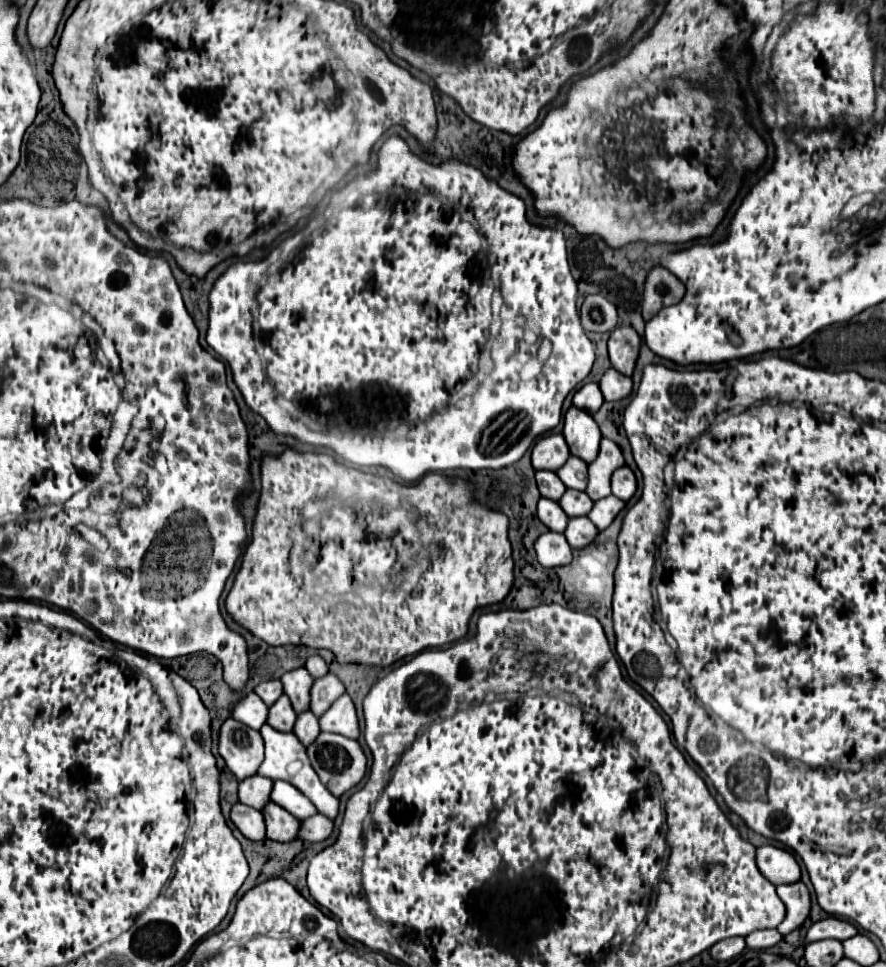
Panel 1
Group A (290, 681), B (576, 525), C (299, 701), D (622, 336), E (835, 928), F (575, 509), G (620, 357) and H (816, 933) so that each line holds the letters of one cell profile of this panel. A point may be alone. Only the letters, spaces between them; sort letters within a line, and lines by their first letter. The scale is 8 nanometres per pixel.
A C
B
D G
E H
F

